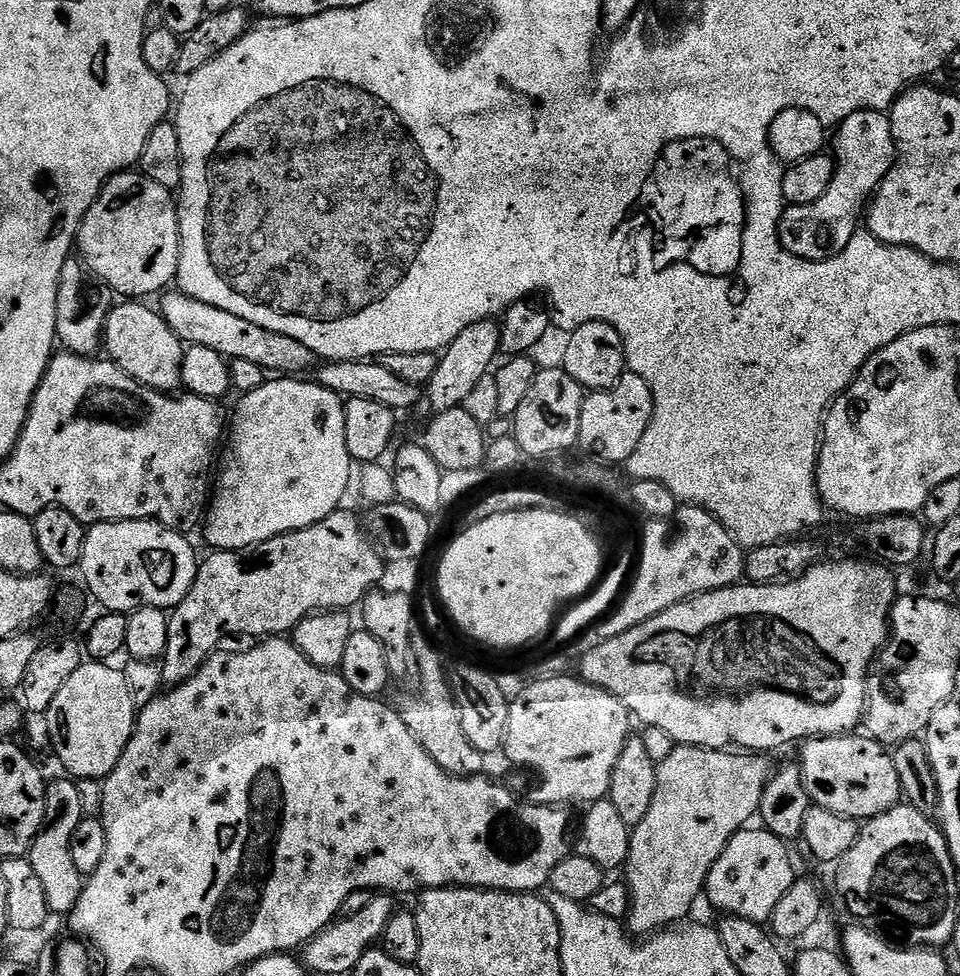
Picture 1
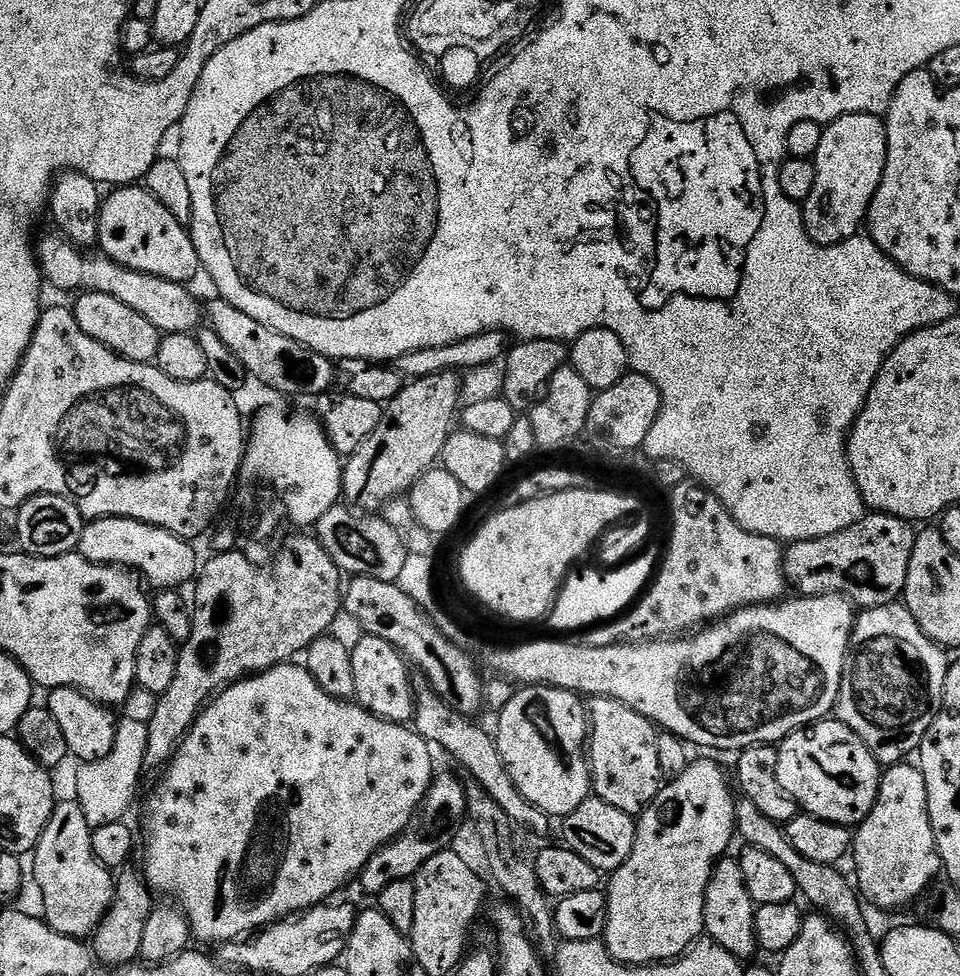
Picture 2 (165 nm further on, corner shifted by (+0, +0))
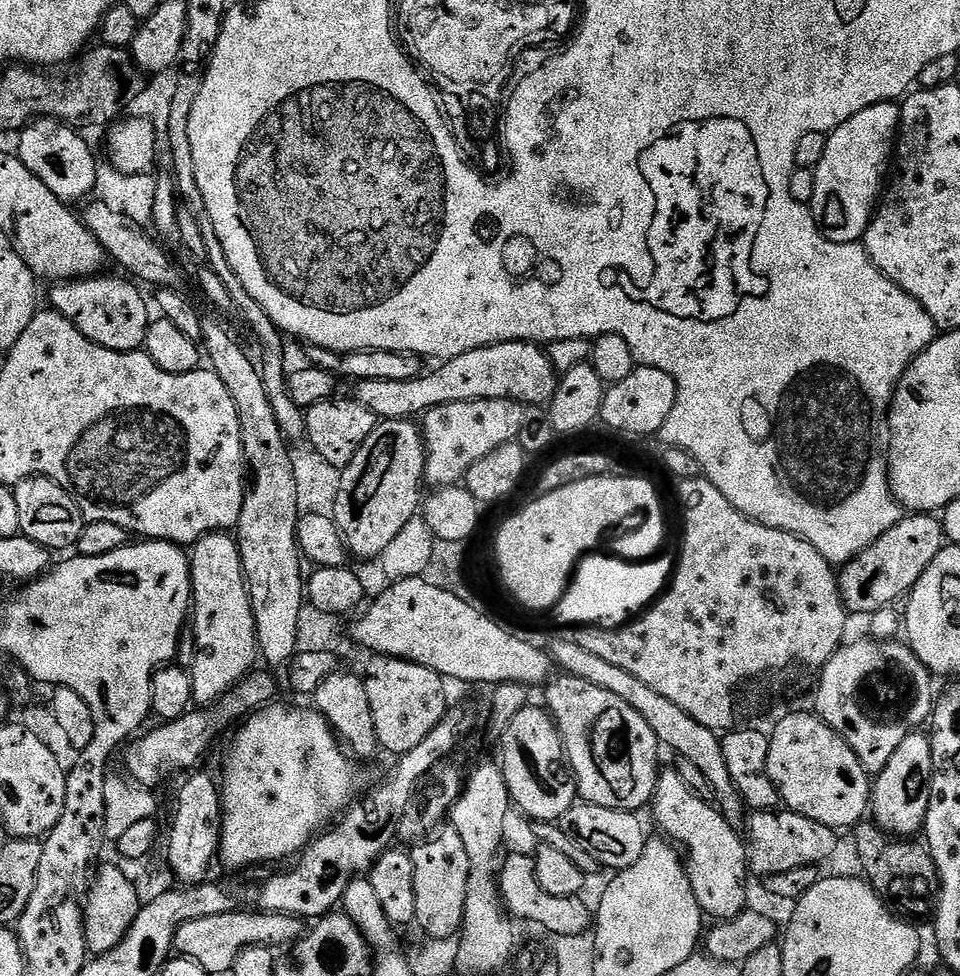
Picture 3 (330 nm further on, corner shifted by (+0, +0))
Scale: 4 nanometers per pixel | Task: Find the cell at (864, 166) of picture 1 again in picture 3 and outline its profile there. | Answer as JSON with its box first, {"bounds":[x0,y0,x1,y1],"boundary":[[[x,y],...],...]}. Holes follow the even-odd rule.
{"bounds":[810,102,900,244],"boundary":[[[889,102],[866,106],[866,110],[854,114],[854,118],[846,118],[842,126],[827,133],[822,162],[818,162],[814,169],[814,198],[810,207],[816,227],[830,242],[855,244],[863,241],[864,231],[872,221],[890,172],[899,130],[900,104]]]}

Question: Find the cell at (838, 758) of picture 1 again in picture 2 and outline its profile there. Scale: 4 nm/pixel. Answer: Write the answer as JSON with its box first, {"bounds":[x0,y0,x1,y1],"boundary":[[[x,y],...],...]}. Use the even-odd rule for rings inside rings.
{"bounds":[778,718,882,826],"boundary":[[[838,718],[817,720],[807,728],[799,728],[778,745],[778,782],[782,782],[782,790],[786,790],[786,794],[790,794],[807,815],[816,816],[819,820],[859,826],[876,804],[881,775],[882,765],[870,750],[866,750],[862,738],[858,738],[858,734],[851,732]]]}

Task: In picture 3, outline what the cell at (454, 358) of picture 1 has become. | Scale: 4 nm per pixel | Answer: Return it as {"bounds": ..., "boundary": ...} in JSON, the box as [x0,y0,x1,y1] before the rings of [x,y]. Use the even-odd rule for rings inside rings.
{"bounds":[331,419,425,561],"boundary":[[[411,419],[382,420],[362,442],[358,454],[342,469],[341,486],[331,514],[344,538],[345,549],[360,560],[375,561],[390,546],[402,526],[422,508],[420,487],[425,487],[424,437]]]}

